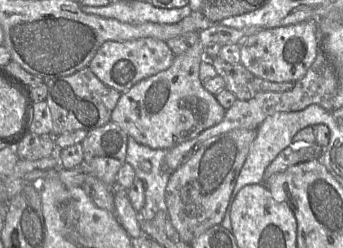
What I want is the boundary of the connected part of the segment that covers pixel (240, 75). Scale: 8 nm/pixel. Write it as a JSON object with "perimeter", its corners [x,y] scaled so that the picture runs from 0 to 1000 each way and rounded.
{"perimeter":[[[633,230],[609,246],[633,302],[653,319],[656,359],[676,371],[694,403],[726,403],[752,375],[735,339],[743,310],[706,258],[668,258]]]}

